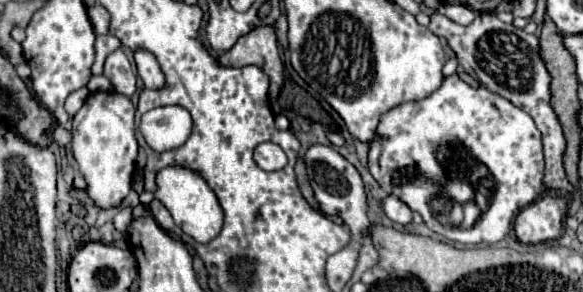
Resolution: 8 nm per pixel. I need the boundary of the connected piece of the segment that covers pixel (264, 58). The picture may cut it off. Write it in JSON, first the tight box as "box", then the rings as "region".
{"box":[217,26,283,100],"region":[[[273,26],[255,28],[241,36],[237,44],[217,58],[221,66],[259,66],[269,76],[269,98],[275,100],[283,86],[283,62],[279,56],[277,34]]]}

